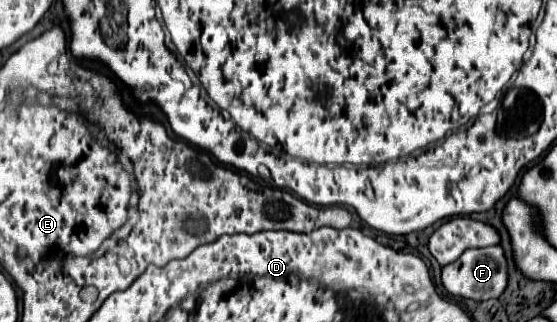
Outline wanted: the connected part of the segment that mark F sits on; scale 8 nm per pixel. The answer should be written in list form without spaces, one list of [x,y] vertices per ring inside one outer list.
[[[483,247],[483,249],[467,249],[459,261],[443,267],[443,285],[455,297],[465,297],[473,301],[487,301],[497,299],[509,281],[509,267],[507,257],[501,247]]]

